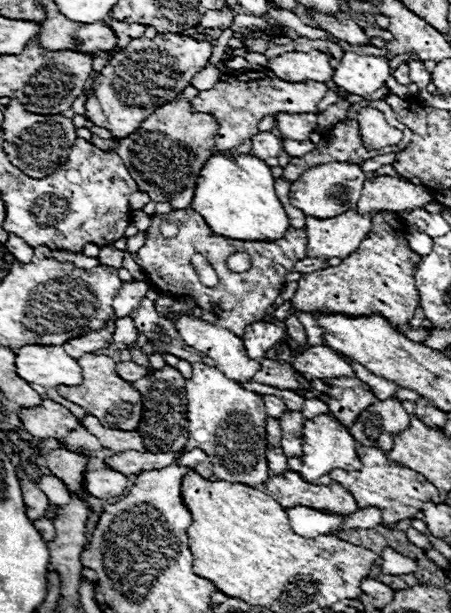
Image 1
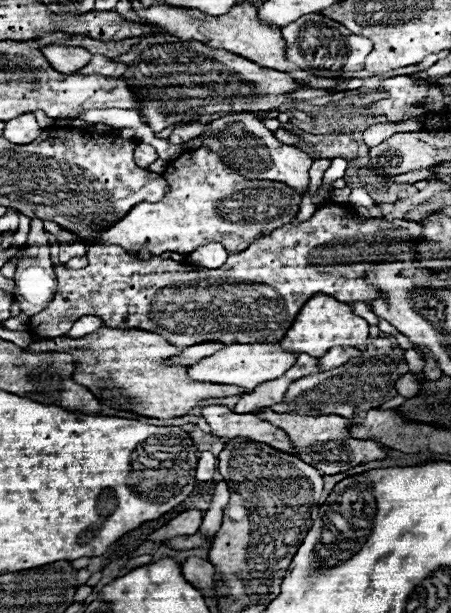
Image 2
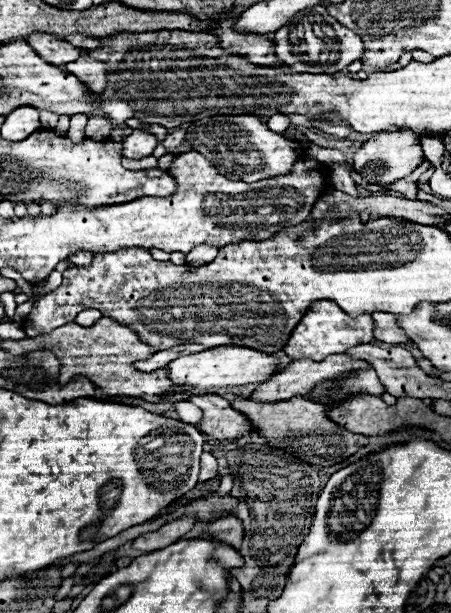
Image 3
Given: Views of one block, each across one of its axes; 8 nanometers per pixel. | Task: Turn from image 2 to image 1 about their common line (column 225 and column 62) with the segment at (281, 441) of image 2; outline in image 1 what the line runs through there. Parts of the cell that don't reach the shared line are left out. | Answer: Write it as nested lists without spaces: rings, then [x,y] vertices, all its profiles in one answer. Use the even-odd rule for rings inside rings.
[[[42,400],[40,406],[22,408],[18,416],[26,432],[44,440],[46,438],[62,440],[70,430],[78,426],[78,418],[54,400]]]

